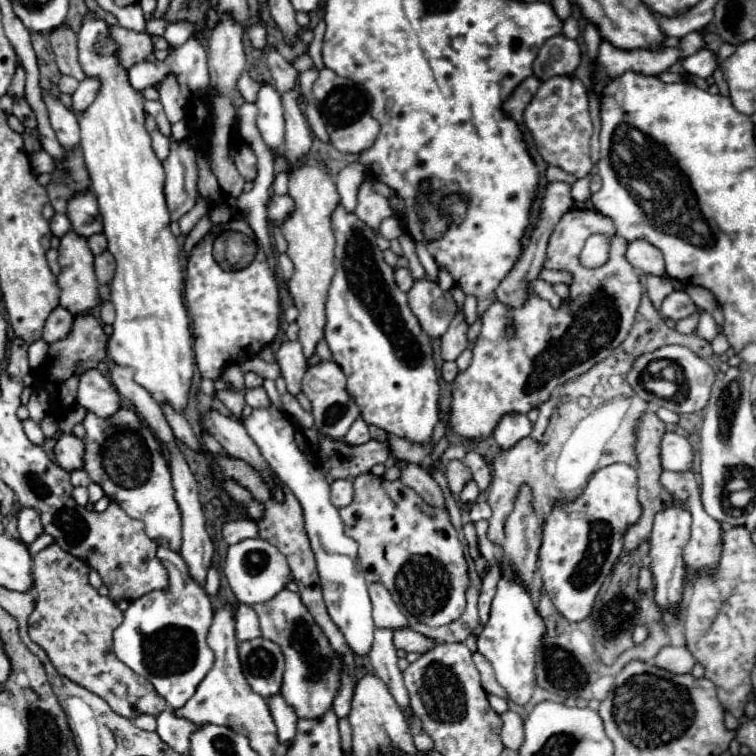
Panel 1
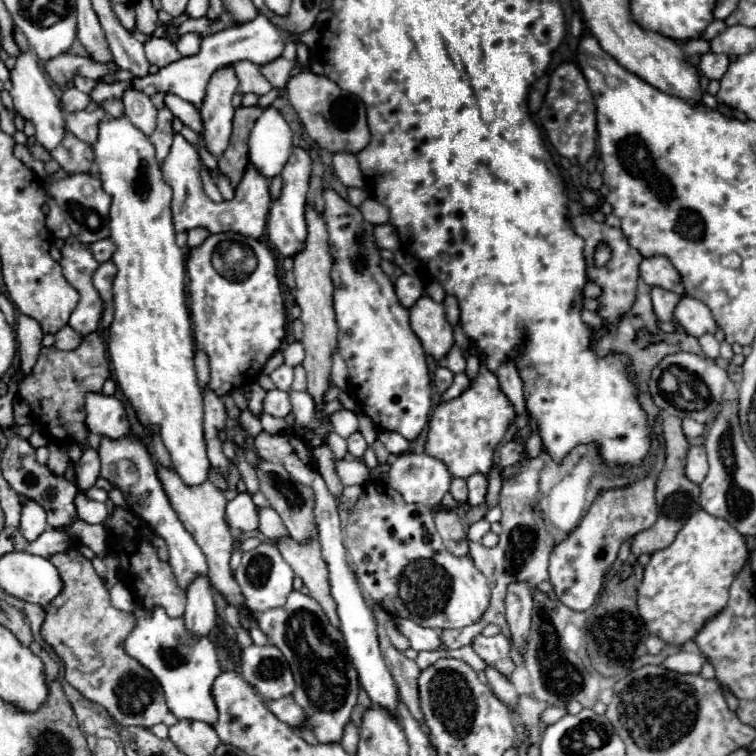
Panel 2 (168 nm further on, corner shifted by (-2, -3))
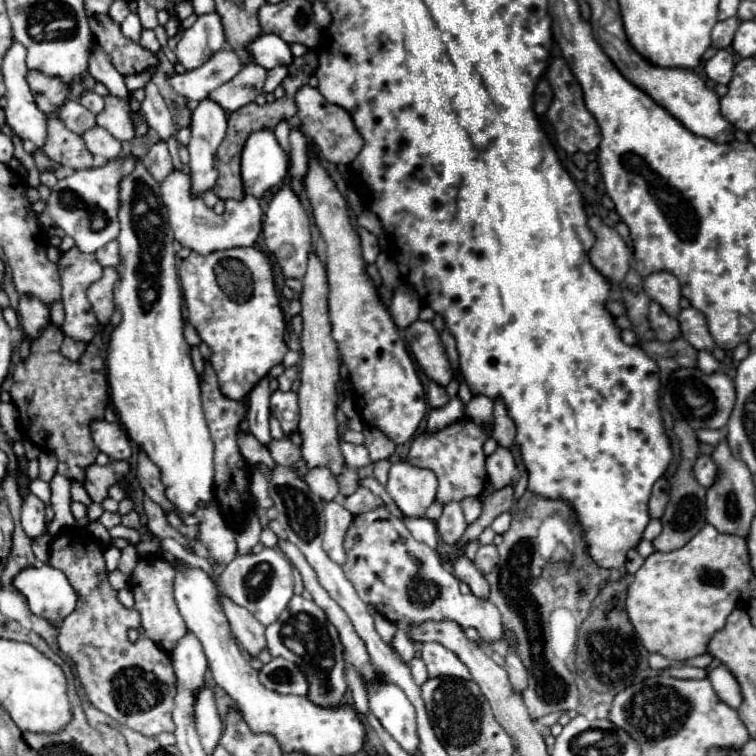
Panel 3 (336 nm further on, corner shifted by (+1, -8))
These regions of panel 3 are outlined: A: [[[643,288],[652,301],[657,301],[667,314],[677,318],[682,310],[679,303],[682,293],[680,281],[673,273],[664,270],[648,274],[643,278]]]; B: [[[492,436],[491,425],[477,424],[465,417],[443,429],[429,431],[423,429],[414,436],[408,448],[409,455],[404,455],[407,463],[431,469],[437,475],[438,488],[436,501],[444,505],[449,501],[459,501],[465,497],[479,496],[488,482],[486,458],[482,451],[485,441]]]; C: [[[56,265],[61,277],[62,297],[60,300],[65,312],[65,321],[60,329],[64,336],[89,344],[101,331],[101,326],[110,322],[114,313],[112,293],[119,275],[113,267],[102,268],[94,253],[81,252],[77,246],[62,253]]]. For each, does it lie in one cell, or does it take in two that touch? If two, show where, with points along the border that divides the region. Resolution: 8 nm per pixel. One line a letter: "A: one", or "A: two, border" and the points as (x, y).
A: one
B: one
C: two, border (103, 268), (101, 275), (86, 290), (86, 296), (92, 311), (101, 325)

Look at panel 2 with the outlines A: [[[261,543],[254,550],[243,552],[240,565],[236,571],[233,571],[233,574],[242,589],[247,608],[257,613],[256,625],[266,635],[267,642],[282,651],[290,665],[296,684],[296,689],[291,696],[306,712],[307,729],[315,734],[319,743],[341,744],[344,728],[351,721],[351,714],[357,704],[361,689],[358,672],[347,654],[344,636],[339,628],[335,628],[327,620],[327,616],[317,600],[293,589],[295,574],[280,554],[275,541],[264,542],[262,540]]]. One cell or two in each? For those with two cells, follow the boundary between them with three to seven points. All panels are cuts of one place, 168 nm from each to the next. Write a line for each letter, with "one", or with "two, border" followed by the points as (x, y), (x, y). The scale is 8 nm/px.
A: two, border (293, 589), (288, 594), (285, 602), (279, 607), (257, 613)

